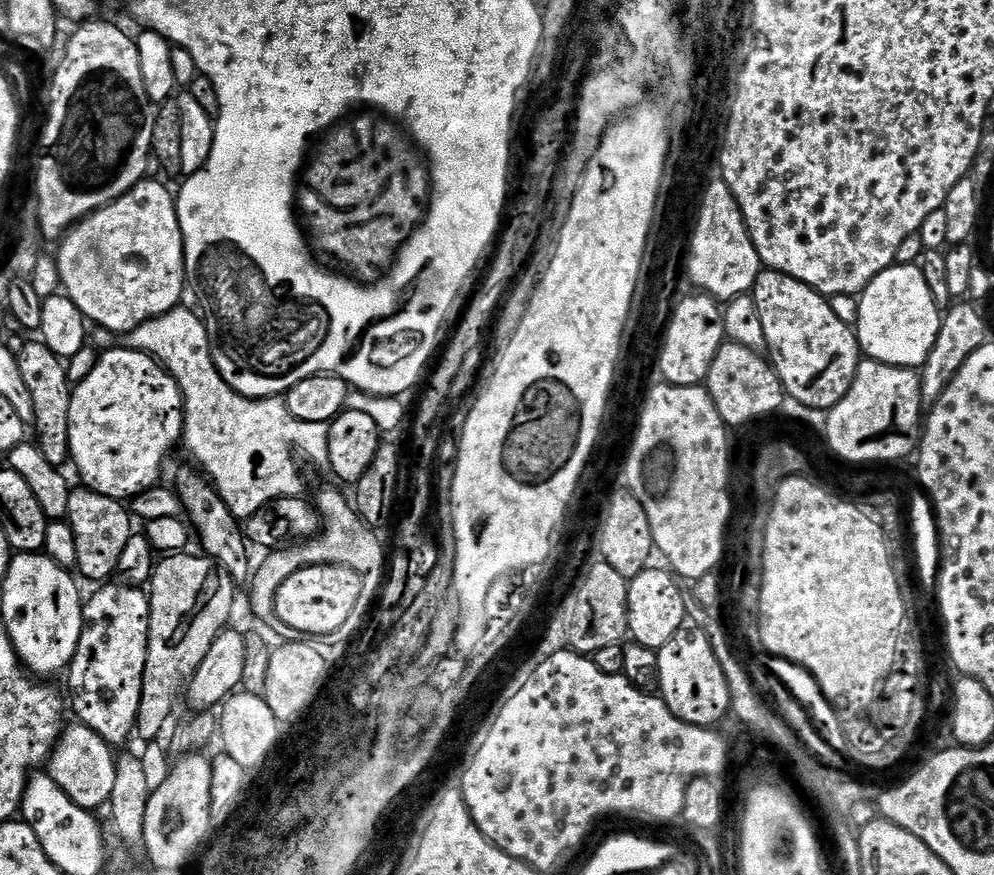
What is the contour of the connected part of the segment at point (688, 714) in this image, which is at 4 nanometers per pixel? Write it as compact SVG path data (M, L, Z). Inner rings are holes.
M693 626L680 628L666 646L657 651L659 695L679 720L713 727L729 713L729 685L722 666L704 632Z

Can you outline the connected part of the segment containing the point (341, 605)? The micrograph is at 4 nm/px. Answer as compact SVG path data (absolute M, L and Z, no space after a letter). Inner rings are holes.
M318 562L312 567L304 567L298 573L292 574L279 587L275 596L276 620L302 633L299 635L323 638L346 624L346 619L350 617L364 591L365 581L360 573L342 565Z

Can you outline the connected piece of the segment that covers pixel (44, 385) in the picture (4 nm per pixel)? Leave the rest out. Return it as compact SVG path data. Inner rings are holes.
M25 342L18 353L18 370L22 370L22 379L26 381L26 390L30 390L30 402L34 402L34 436L42 454L54 467L63 469L69 463L68 435L70 434L70 398L74 385L68 381L68 369L65 361L43 342Z

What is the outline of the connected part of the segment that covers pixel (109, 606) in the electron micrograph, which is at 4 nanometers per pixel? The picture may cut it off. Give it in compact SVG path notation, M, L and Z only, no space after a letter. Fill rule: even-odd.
M108 582L92 597L84 600L84 629L78 638L78 650L66 669L68 688L72 691L70 708L76 711L75 719L85 724L98 738L113 746L133 739L138 718L138 706L142 702L142 678L146 670L148 635L150 634L149 593L143 587L123 582Z

